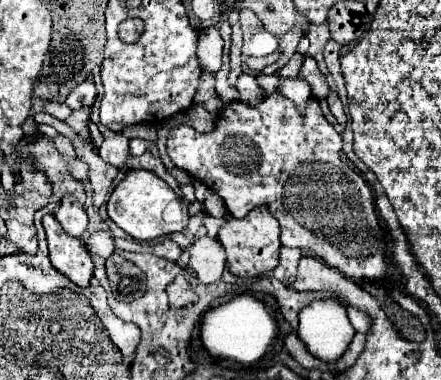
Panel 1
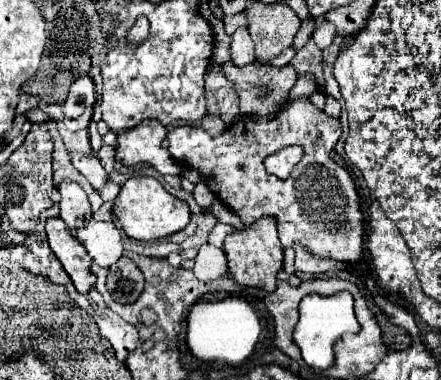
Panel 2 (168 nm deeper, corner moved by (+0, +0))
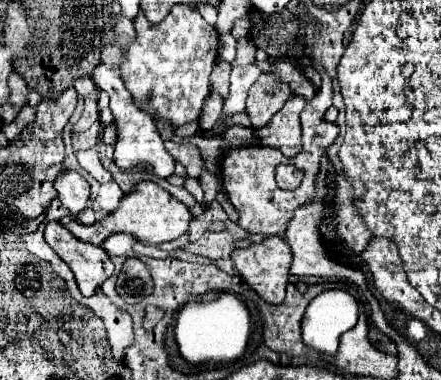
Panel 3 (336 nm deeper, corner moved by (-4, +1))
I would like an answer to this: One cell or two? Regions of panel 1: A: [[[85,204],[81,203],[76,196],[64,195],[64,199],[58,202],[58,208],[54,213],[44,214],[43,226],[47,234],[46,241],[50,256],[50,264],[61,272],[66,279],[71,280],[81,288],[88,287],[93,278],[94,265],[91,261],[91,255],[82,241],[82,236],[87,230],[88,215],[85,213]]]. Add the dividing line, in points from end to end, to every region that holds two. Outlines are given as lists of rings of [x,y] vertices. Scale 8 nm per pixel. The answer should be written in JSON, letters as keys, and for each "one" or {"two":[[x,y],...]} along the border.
{"A":{"two":[[54,213],[53,215],[58,223],[70,235],[81,239]]}}

